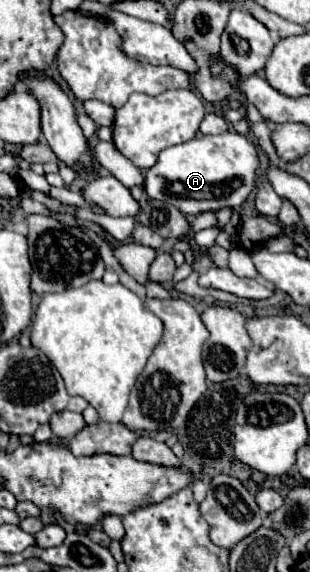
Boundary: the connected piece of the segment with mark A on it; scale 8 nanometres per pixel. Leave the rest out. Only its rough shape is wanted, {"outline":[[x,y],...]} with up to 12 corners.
{"outline":[[235,129],[161,151],[151,199],[239,209],[259,155]]}

